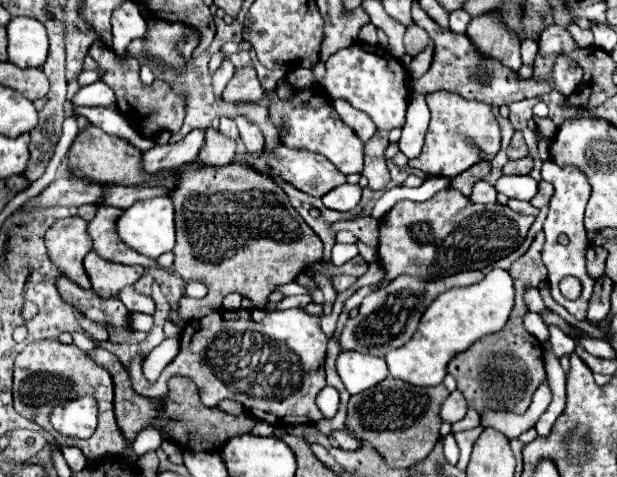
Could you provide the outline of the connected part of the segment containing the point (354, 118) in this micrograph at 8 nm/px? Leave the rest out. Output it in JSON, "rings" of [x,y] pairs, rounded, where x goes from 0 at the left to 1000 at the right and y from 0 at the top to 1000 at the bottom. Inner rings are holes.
{"rings":[[[554,205],[541,210],[538,218],[541,218],[545,235],[551,239],[551,247],[554,247],[567,268],[574,268],[590,298],[596,298],[596,294],[603,289],[603,281],[609,277],[609,264],[606,264],[606,256],[603,256],[590,235],[577,231],[564,210],[554,210]]]}

